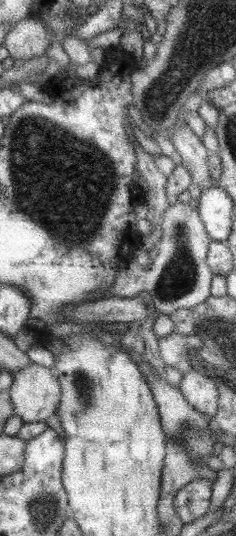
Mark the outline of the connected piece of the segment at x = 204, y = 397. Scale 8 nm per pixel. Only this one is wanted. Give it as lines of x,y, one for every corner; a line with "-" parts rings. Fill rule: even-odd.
189,369
182,374
182,379
178,384
185,402
191,404
197,412
208,414
213,420
217,412
218,398
215,381
203,370

